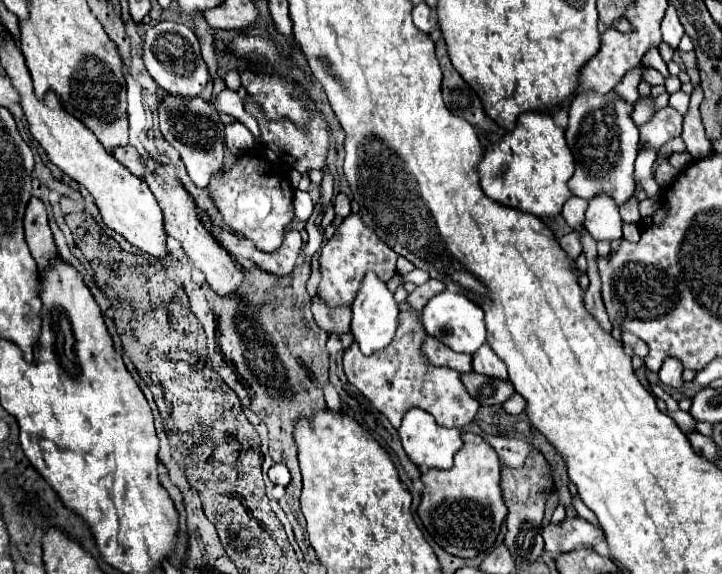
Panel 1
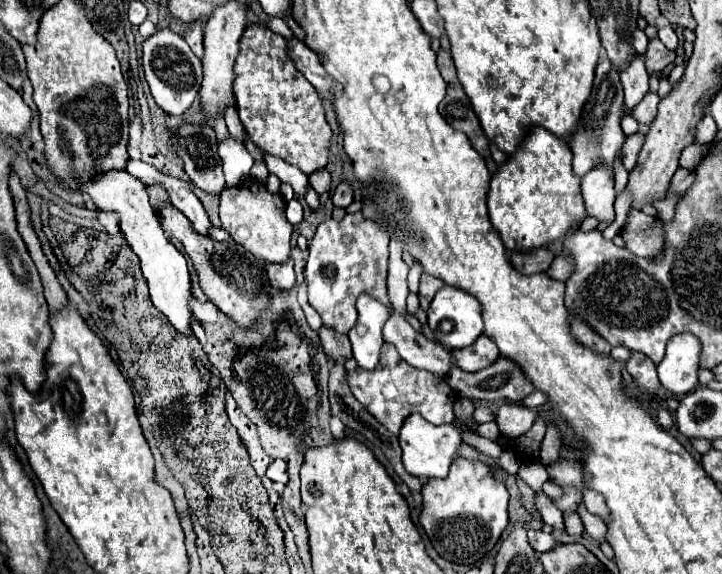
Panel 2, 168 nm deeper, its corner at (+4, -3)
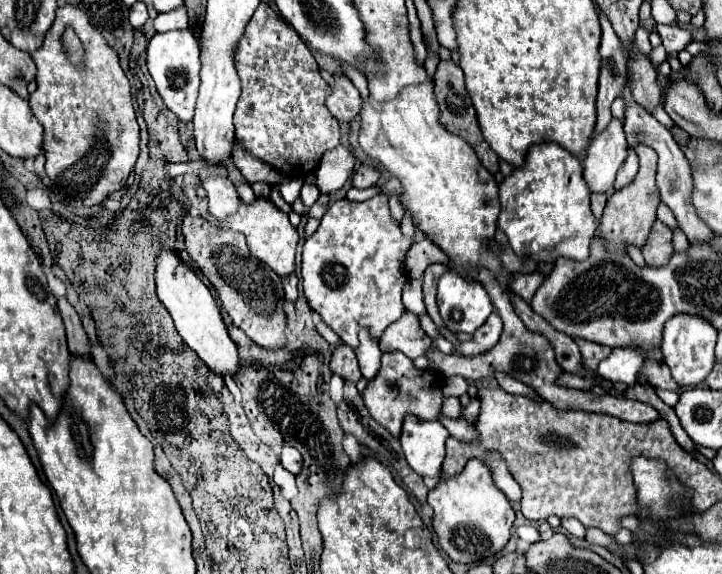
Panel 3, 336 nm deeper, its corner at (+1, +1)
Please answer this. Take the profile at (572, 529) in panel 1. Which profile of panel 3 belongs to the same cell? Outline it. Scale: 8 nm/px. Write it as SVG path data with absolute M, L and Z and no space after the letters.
M518 527L516 529L516 535L518 535L519 543L522 547L527 548L532 545L532 543L536 543L536 541L540 541L540 533L538 533L538 529L536 527Z

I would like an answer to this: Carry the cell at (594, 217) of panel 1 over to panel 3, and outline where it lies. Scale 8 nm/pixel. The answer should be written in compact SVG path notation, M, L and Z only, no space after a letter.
M622 121L612 123L598 137L592 139L584 159L584 181L592 193L612 193L616 173L626 159L628 143L624 137Z

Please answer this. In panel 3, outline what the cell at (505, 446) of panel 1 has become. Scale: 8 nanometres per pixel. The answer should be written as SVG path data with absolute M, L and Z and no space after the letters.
M562 519L562 525L560 525L562 529L566 529L570 535L574 535L574 537L584 537L584 533L586 533L586 529L584 529L584 525L580 523L580 521L576 521L576 519Z

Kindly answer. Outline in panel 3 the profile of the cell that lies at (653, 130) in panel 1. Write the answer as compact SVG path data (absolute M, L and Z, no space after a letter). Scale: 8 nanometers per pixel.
M630 147L628 157L616 175L616 189L622 189L624 185L628 185L636 177L636 173L638 173L638 157L636 157L636 151Z

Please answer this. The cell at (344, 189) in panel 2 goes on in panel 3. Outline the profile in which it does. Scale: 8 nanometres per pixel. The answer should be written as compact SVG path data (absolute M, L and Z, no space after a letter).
M362 165L354 175L352 175L352 187L356 189L366 189L366 187L372 187L376 181L378 181L380 173L378 169L370 167L370 165Z

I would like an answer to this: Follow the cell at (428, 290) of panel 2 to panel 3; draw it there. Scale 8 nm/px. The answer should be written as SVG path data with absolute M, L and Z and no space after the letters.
M434 263L430 265L426 271L424 271L424 277L422 277L422 287L424 287L424 303L426 303L426 311L428 315L432 317L432 321L442 327L442 319L438 315L438 307L436 307L436 285L438 285L438 279L448 271L446 265L440 265L440 263Z

